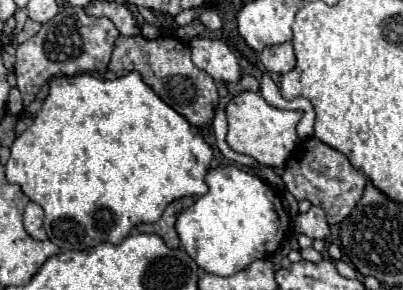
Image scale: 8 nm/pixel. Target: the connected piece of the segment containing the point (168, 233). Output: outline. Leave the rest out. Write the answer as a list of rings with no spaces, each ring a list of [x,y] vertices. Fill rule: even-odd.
[[[194,198],[174,200],[174,202],[164,210],[164,214],[162,214],[162,218],[160,218],[158,222],[154,222],[154,224],[138,224],[136,230],[138,230],[138,232],[156,234],[156,236],[160,236],[160,238],[164,240],[164,244],[166,244],[168,248],[178,248],[180,240],[178,240],[178,234],[176,234],[176,230],[174,230],[174,222],[176,222],[178,214],[180,214],[184,208],[188,208],[192,202],[194,202]]]

